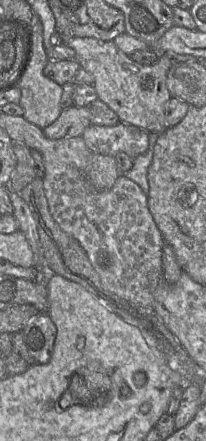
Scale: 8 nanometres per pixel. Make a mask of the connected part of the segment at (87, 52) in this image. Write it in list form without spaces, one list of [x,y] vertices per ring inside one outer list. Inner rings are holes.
[[[73,37],[63,42],[73,48],[80,66],[94,77],[94,88],[98,98],[106,103],[119,117],[120,122],[137,126],[148,133],[164,132],[164,110],[172,97],[166,78],[169,69],[176,62],[176,57],[160,54],[157,63],[151,66],[141,65],[119,50],[114,41],[102,41],[90,37]]]

